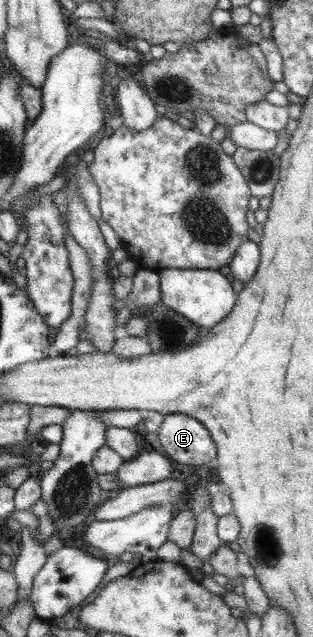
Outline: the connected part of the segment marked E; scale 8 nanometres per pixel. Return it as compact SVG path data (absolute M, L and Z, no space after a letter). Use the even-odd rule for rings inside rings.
M164 415L157 432L158 444L170 461L205 469L216 458L216 446L209 432L190 416Z

